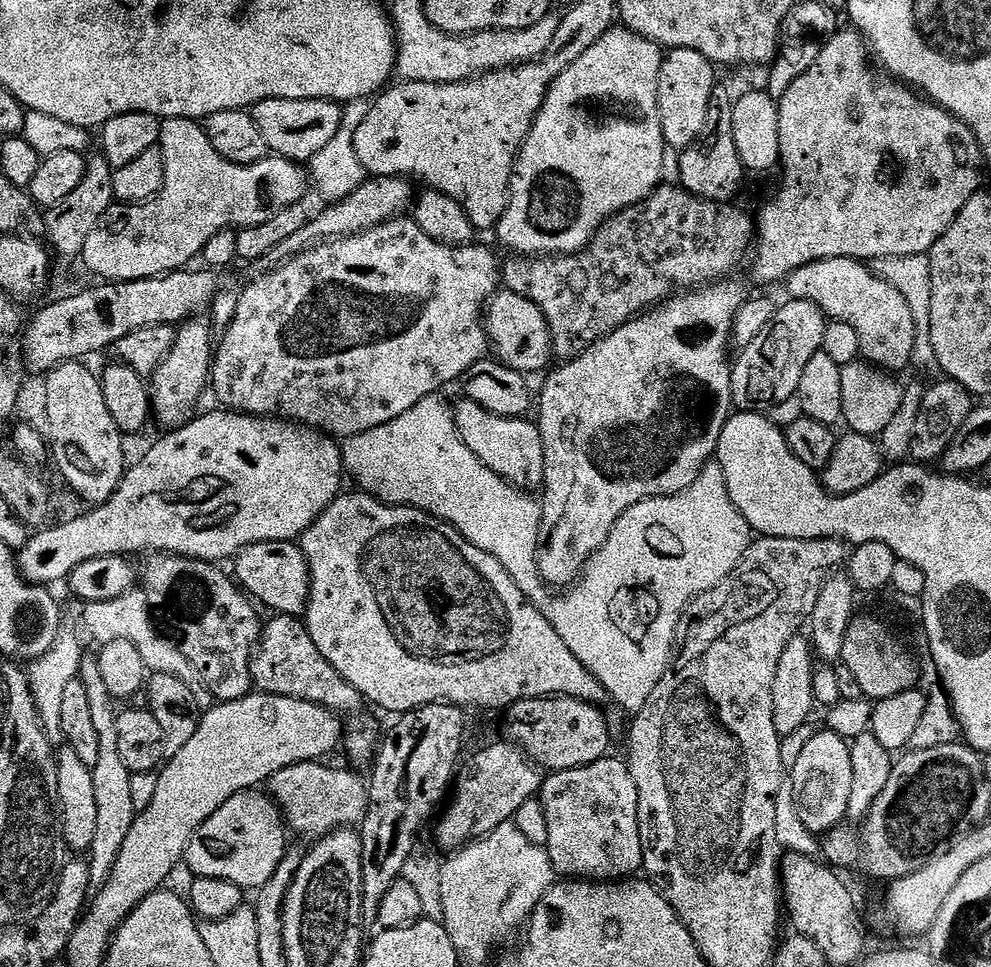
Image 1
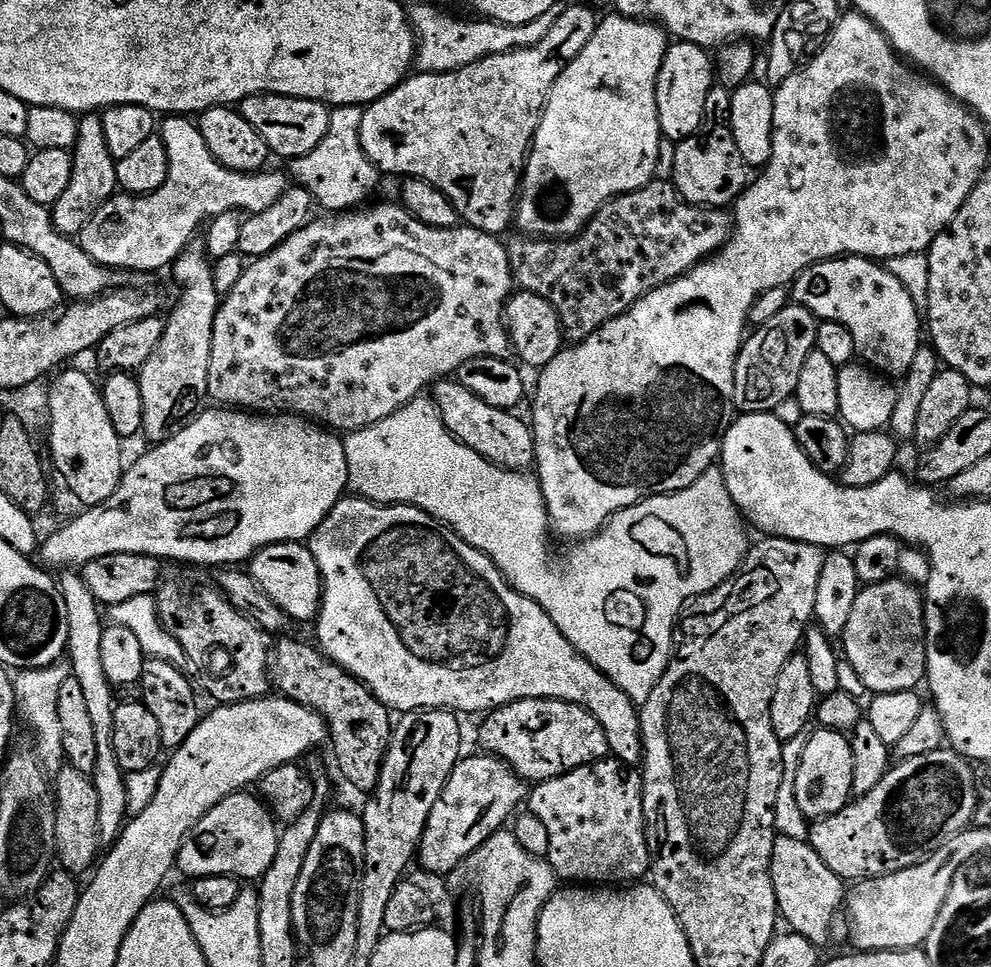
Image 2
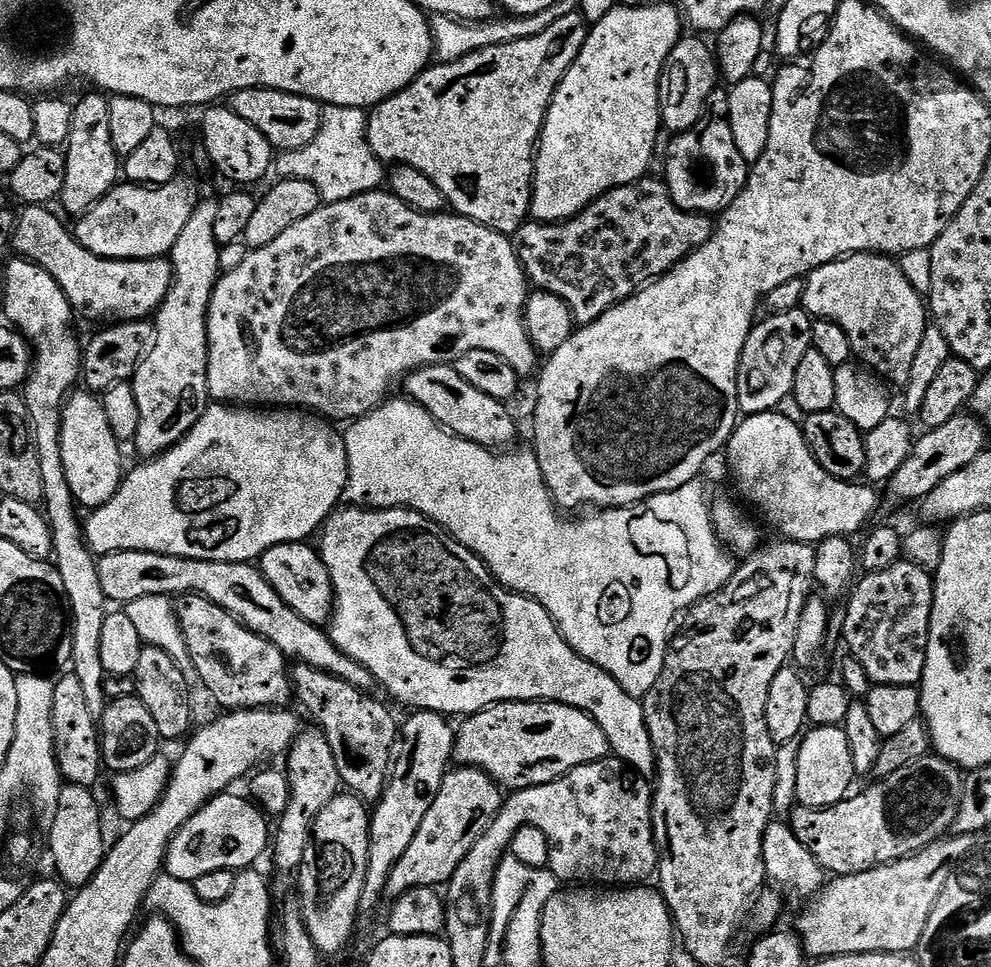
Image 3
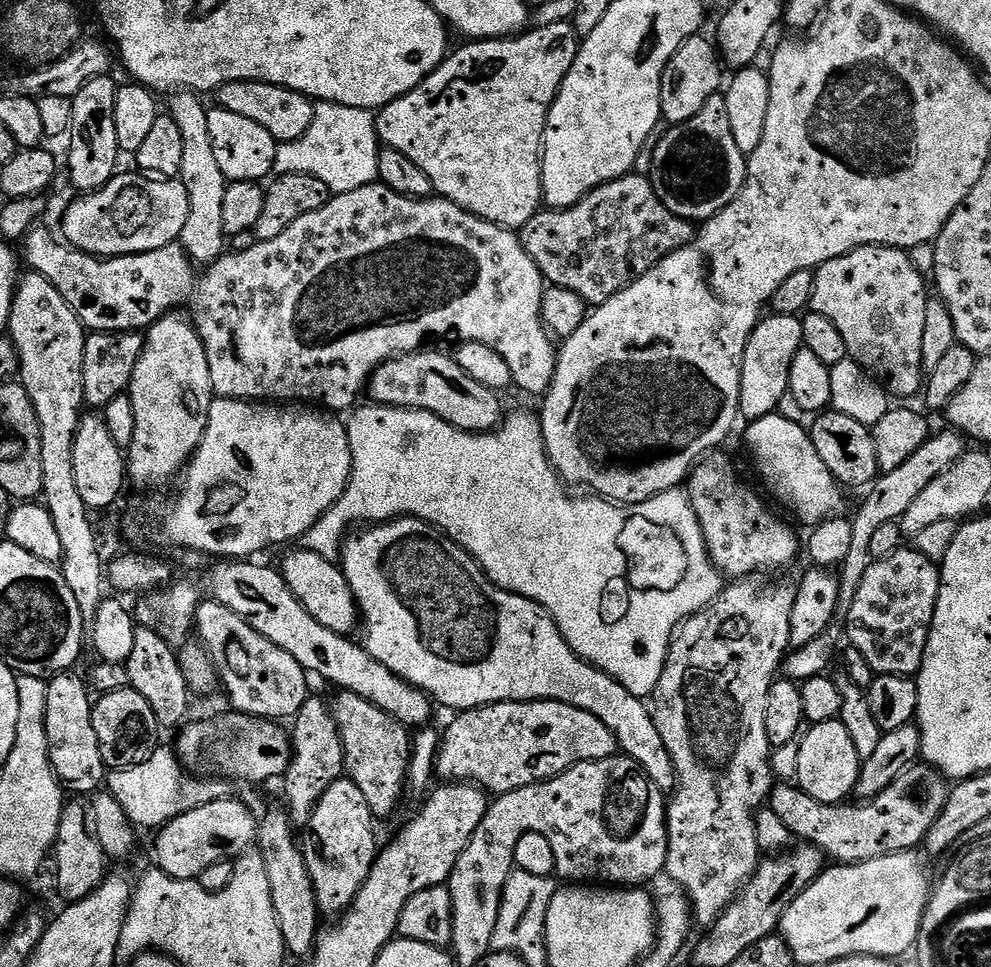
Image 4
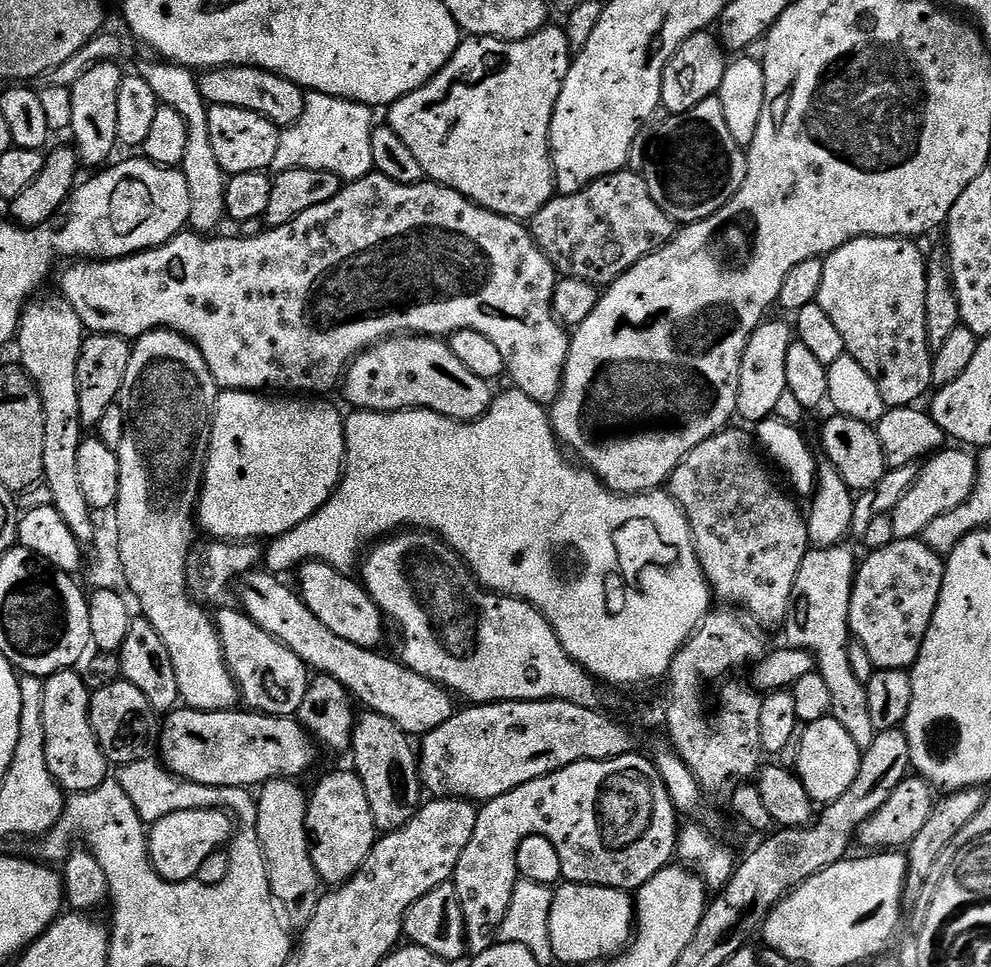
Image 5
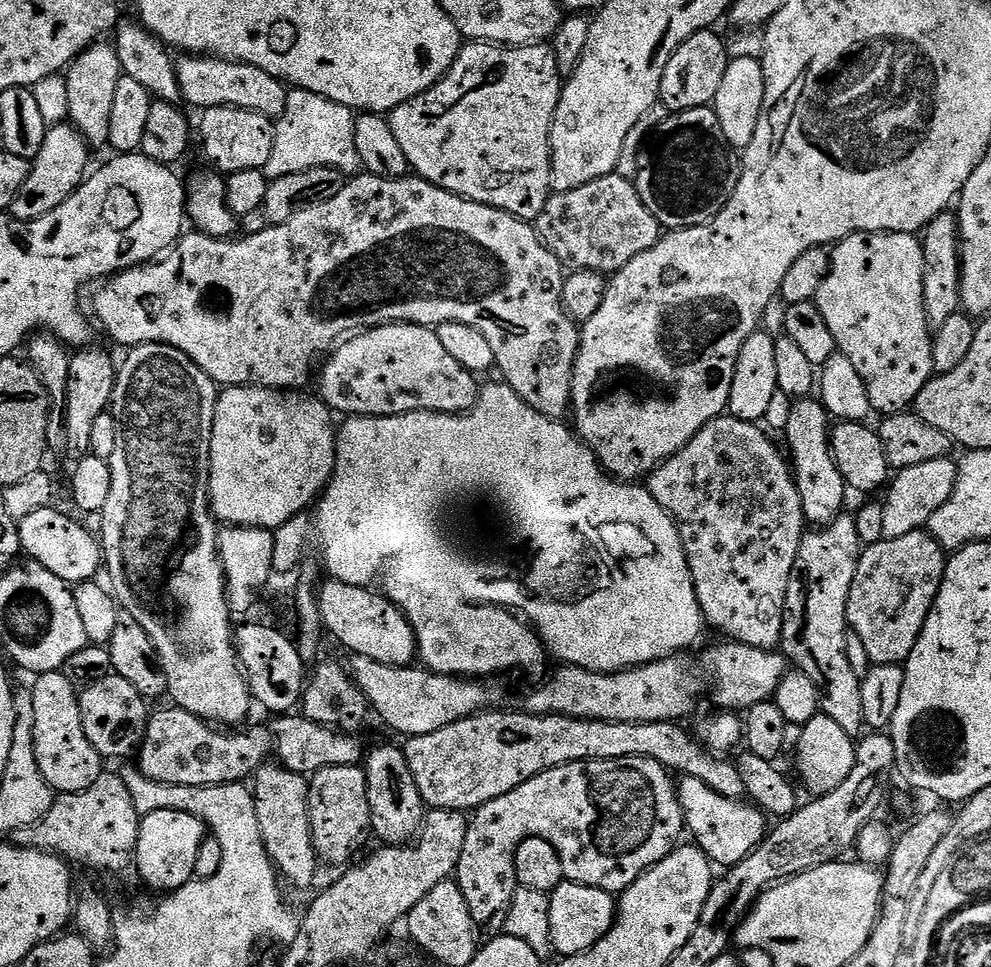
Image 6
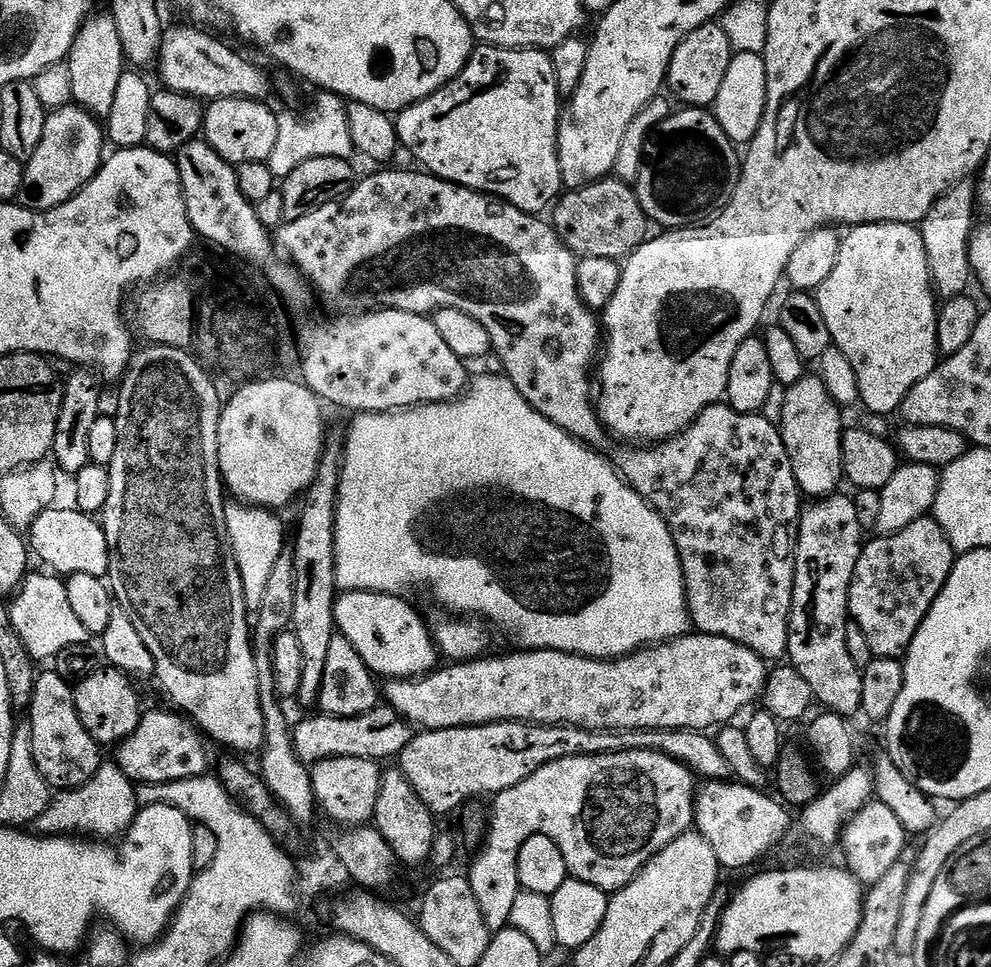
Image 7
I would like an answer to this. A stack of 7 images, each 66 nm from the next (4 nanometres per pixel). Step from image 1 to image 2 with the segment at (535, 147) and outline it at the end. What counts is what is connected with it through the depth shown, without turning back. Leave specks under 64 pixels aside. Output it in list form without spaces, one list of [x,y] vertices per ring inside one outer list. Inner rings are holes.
[[[611,14],[599,21],[584,49],[578,54],[578,58],[571,60],[562,70],[560,77],[552,83],[548,91],[548,100],[544,103],[544,112],[540,116],[540,125],[536,131],[536,137],[532,140],[532,146],[528,150],[528,163],[524,166],[524,178],[520,182],[520,194],[516,202],[515,227],[525,236],[534,236],[546,240],[563,240],[570,236],[577,236],[583,228],[602,210],[606,202],[610,202],[616,196],[630,194],[642,186],[646,186],[657,175],[656,167],[660,164],[660,123],[658,122],[658,102],[656,101],[656,83],[664,56],[668,52],[670,37],[659,23],[650,20],[631,20],[629,16]]]

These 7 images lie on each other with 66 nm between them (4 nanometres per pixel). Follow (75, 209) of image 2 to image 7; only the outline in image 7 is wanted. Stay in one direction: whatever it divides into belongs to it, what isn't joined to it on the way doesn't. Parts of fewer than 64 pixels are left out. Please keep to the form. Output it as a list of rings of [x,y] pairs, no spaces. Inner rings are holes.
[[[110,14],[93,15],[80,28],[74,38],[74,46],[66,61],[70,70],[70,90],[72,99],[80,107],[97,118],[106,118],[114,106],[114,97],[118,90],[118,78],[126,70],[122,38],[118,38],[118,26]]]

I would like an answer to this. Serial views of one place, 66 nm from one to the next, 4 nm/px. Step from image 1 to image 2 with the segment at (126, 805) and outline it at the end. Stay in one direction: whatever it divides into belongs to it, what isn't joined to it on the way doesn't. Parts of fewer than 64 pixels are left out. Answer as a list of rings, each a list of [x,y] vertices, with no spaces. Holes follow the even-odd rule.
[[[65,571],[59,577],[58,583],[62,598],[66,598],[66,622],[68,623],[66,660],[70,665],[70,674],[78,678],[82,686],[86,707],[94,725],[94,738],[98,742],[98,762],[94,762],[94,770],[91,774],[94,790],[98,790],[98,834],[101,845],[111,846],[124,831],[125,823],[130,815],[127,808],[126,773],[118,762],[118,754],[114,754],[114,710],[118,703],[118,696],[102,667],[102,634],[106,627],[106,620],[105,617],[104,620],[100,617],[102,606],[94,598],[94,594],[90,594],[90,586],[86,586],[83,575],[79,571]]]

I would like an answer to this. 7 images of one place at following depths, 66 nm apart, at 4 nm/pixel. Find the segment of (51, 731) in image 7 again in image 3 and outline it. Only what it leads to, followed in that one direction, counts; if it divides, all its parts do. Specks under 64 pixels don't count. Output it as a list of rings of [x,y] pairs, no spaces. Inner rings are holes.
[[[65,674],[54,683],[54,738],[61,777],[67,783],[78,784],[83,788],[96,786],[102,773],[98,720],[86,707],[82,682],[78,682],[78,678],[71,674]]]

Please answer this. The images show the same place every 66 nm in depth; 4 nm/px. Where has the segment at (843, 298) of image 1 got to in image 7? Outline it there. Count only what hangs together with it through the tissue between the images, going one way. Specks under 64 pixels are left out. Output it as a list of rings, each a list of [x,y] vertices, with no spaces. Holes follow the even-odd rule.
[[[886,222],[885,224],[858,224],[849,227],[843,233],[838,250],[838,263],[834,265],[834,271],[831,272],[830,278],[822,282],[822,286],[816,289],[814,293],[818,306],[822,310],[822,318],[826,318],[826,327],[830,329],[830,338],[833,345],[842,354],[846,354],[850,366],[854,366],[854,375],[858,378],[858,390],[860,391],[860,404],[868,407],[876,416],[888,416],[899,413],[902,402],[926,374],[930,374],[938,363],[938,357],[941,355],[938,346],[938,326],[936,325],[936,314],[938,311],[938,297],[932,287],[930,278],[930,266],[926,262],[926,246],[922,246],[922,234],[919,227],[915,224],[895,224]]]

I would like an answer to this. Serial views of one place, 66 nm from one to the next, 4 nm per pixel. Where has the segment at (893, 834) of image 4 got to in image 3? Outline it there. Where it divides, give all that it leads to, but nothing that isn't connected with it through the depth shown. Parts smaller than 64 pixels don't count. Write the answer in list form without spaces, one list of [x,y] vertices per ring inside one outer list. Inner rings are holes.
[[[929,754],[912,760],[906,766],[894,770],[894,774],[875,782],[877,784],[870,785],[865,792],[857,796],[849,795],[828,808],[807,808],[797,803],[790,813],[790,823],[798,842],[802,842],[802,846],[814,854],[825,873],[833,877],[862,874],[871,868],[904,860],[941,839],[956,823],[964,793],[964,776],[961,769],[941,756]]]

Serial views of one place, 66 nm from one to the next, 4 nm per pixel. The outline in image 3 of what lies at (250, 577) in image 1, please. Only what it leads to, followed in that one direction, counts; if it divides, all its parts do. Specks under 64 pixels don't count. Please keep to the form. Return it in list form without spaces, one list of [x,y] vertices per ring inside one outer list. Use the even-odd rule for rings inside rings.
[[[311,543],[279,544],[266,550],[258,561],[258,567],[263,572],[266,582],[278,590],[278,598],[298,614],[298,618],[306,618],[311,624],[327,625],[332,618],[334,597],[332,594],[332,579],[326,570],[324,560]]]

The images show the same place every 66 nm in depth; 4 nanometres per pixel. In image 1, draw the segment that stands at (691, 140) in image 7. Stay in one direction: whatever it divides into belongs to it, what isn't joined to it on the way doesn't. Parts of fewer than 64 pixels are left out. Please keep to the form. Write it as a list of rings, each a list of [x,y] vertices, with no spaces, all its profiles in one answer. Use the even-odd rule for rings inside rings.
[[[724,82],[717,83],[710,98],[710,110],[706,110],[706,126],[702,126],[702,134],[698,134],[690,147],[679,153],[679,183],[687,192],[703,200],[735,201],[744,184],[746,169],[742,166],[742,158],[738,158],[738,146],[734,146],[735,105],[733,93],[728,93]]]

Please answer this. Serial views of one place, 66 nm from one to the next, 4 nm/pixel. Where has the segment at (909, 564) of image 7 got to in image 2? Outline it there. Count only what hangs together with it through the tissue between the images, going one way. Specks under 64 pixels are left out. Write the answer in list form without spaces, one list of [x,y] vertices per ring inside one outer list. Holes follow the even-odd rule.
[[[903,578],[861,587],[842,637],[843,659],[854,666],[862,686],[872,696],[917,691],[928,675],[924,592]],[[920,684],[920,685],[919,685]]]

